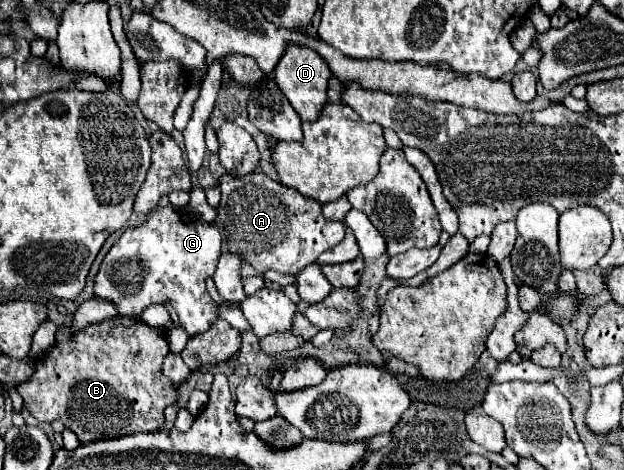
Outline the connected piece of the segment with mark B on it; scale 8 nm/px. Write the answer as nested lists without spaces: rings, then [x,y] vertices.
[[[112,317],[100,323],[90,323],[74,331],[70,323],[62,325],[56,333],[56,343],[34,359],[34,375],[20,383],[16,391],[24,399],[24,407],[40,423],[60,421],[72,429],[80,443],[100,439],[124,437],[140,431],[158,431],[164,425],[164,409],[174,405],[180,397],[176,385],[162,373],[162,361],[170,353],[166,331],[146,325],[138,317]]]

